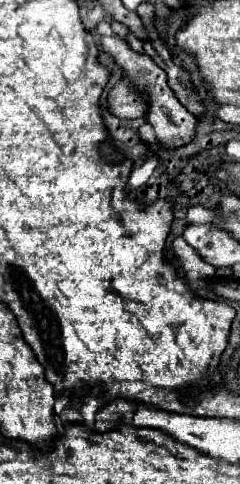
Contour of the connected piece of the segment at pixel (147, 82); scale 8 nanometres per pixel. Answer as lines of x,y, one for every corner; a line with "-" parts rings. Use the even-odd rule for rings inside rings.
103,36
101,38
101,46
103,50
115,58
115,62
123,68
125,78
129,78
137,88
143,90
143,94
149,100
149,112
147,112
147,122
153,126
157,140
167,146
167,148
181,148
187,146
193,138
195,138
195,126
197,126
197,118
187,112
187,108
175,100
173,90
167,86
165,82
165,72
161,72
161,68
157,68
157,64
147,56
147,54
137,54
131,48
127,48
127,42
123,38
113,38
113,36

